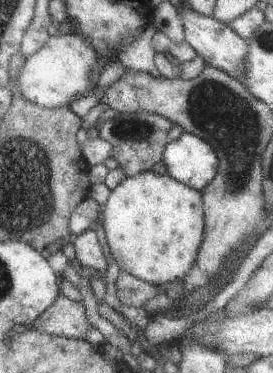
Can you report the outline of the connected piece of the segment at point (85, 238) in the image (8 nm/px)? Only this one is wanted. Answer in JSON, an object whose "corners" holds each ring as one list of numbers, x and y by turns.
{"corners":[[96,227,85,229,79,236,72,239,72,243,75,248,73,263,81,270,89,269,96,274,107,270,107,258,105,258,103,248,97,239]]}

